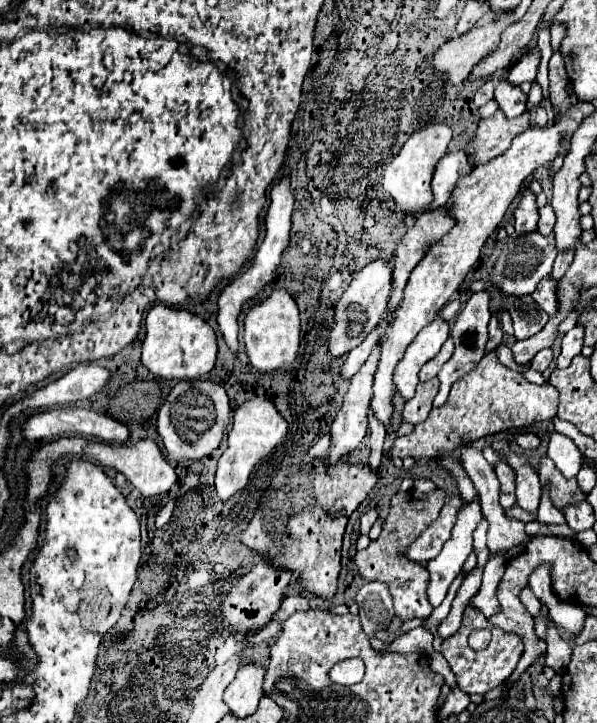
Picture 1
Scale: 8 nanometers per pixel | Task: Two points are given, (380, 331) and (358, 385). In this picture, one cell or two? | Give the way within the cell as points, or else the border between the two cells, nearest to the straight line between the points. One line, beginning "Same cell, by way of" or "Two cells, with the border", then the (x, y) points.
Two cells, with the border (348, 381), (359, 371), (359, 368), (361, 368), (361, 366), (363, 366), (363, 364), (369, 359), (373, 346), (376, 346), (377, 342), (382, 340)

